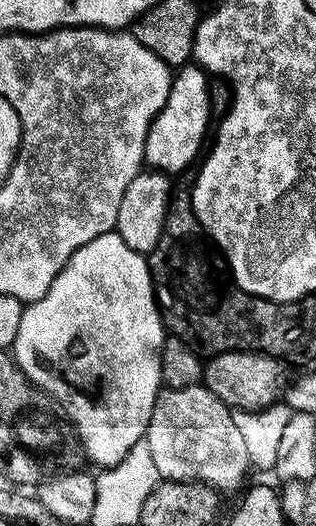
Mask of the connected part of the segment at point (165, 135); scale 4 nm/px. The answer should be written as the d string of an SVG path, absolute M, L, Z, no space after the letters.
M186 64L172 75L167 100L147 132L145 162L162 174L176 176L180 170L187 169L193 161L198 161L206 145L205 130L209 129L209 78L200 66Z

